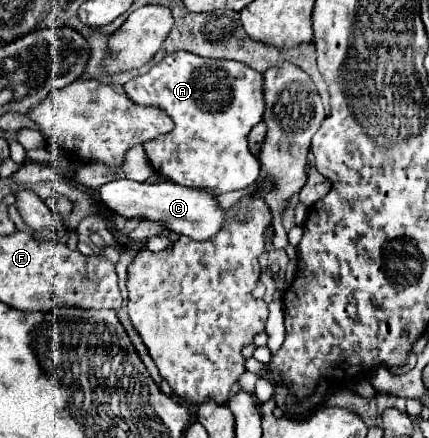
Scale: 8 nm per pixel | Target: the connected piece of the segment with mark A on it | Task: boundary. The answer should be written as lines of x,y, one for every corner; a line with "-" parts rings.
175,51
163,57
161,63
149,69
149,73
139,75
125,83
127,95
139,103
139,105
155,105
159,109
165,109
167,115
175,121
175,129
167,135
161,135
153,141
149,141
145,147
145,153
161,175
167,179
179,183
179,185
191,185
191,187
207,187
213,189
213,193
227,193
235,189
249,187
259,177
259,161
251,153
247,135
249,131
263,119
263,75
249,65
243,65
239,61
227,61
227,59
207,59
199,57
187,51

